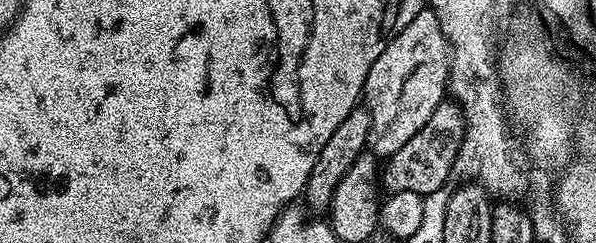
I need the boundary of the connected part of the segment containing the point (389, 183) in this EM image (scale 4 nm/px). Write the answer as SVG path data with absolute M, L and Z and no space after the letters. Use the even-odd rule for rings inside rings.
M443 101L427 118L422 129L402 148L385 160L381 170L381 186L385 192L412 192L429 195L441 190L452 175L452 166L458 157L458 149L464 140L464 114L455 101Z

